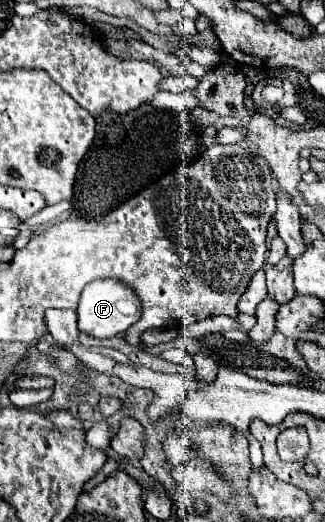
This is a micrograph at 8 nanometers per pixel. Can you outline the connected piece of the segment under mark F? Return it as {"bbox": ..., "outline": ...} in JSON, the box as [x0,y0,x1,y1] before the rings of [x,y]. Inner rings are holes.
{"bbox":[78,279,142,339],"outline":[[[96,279],[82,289],[78,303],[78,329],[86,335],[108,339],[124,333],[130,325],[134,325],[142,315],[140,299],[134,297],[130,285],[116,279]]]}

